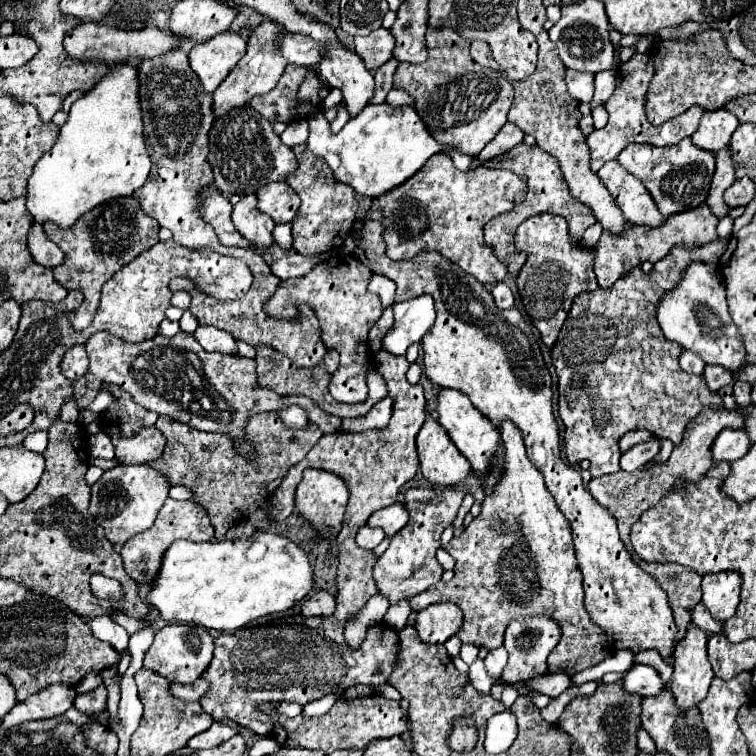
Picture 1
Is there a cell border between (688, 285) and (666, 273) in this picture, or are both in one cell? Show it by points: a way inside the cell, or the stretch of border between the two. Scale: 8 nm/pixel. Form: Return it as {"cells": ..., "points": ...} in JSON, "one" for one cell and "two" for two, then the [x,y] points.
{"cells":"two","points":[[656,313],[661,296],[668,289],[674,288],[678,279],[680,279],[680,273],[687,267],[687,264],[694,261],[718,263]]}

